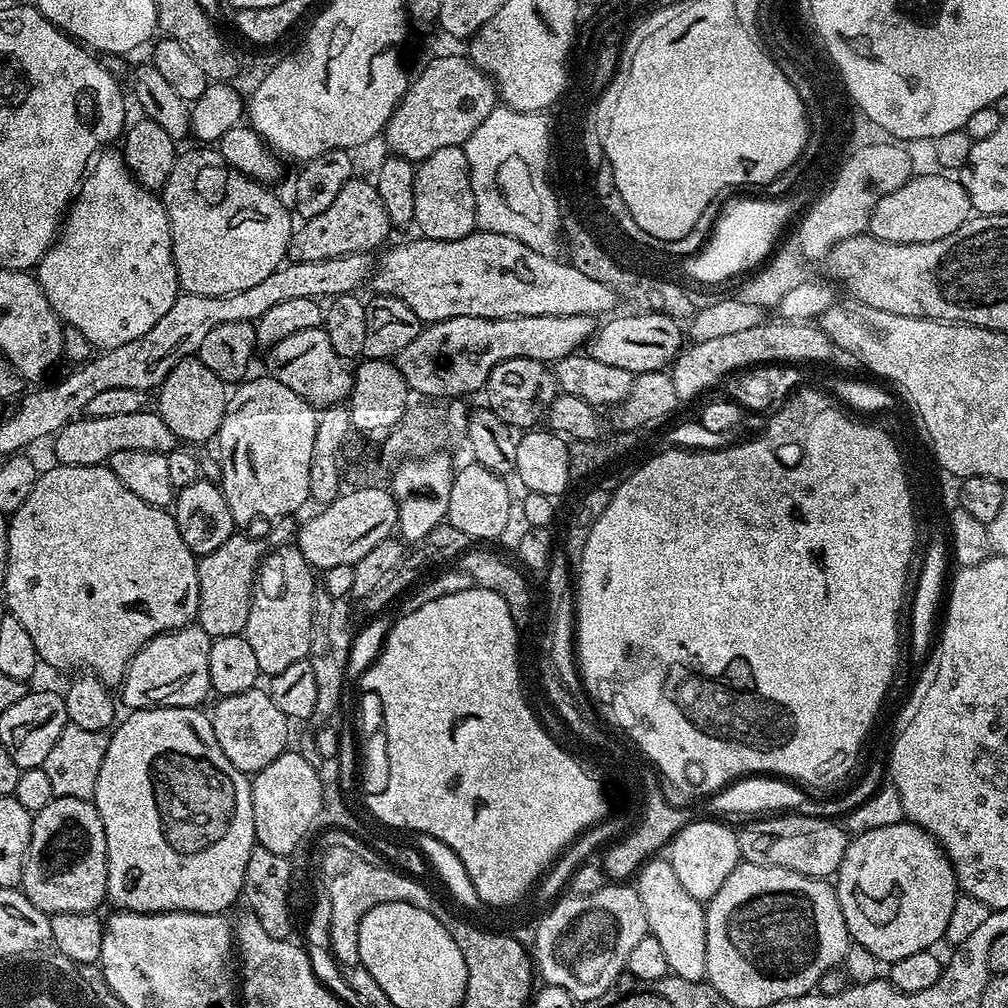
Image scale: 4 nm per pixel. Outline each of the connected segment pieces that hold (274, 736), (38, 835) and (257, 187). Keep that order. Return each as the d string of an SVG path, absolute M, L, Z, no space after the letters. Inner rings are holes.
M257 686L242 694L221 696L215 701L216 709L210 715L214 726L214 738L218 738L218 746L222 746L222 754L234 762L238 771L245 774L261 772L274 758L278 758L289 747L287 716L274 706L263 687Z
M55 797L32 817L30 846L19 887L24 896L49 914L96 912L108 894L106 830L92 800Z
M200 148L177 157L160 197L171 223L181 291L217 297L248 290L285 263L294 223L289 207L266 189L269 187L229 166L219 149Z

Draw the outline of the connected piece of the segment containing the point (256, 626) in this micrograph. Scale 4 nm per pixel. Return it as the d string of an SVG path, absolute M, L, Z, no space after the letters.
M315 575L304 580L304 590L298 590L298 596L292 598L252 598L250 618L246 618L246 626L242 635L250 642L254 654L258 657L258 666L265 677L282 674L286 666L294 666L294 662L307 660L311 642L311 610L318 603L318 580Z

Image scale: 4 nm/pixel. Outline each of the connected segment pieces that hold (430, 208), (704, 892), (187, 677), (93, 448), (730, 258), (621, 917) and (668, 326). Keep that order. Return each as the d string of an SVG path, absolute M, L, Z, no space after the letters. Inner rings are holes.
M442 146L442 150L434 150L430 158L419 161L415 165L414 178L414 224L420 227L419 235L430 240L457 240L466 238L477 231L476 203L474 190L470 182L470 166L466 162L466 154L461 146Z
M704 818L696 820L693 824L685 823L680 832L672 839L666 849L666 859L670 866L674 866L674 875L678 882L694 897L695 900L707 902L718 894L722 882L730 878L736 865L741 863L740 847L736 841L737 833L731 832L724 824L719 824L719 819Z
M198 626L176 628L173 632L163 632L156 636L130 662L130 666L124 671L124 679L119 685L118 700L125 709L137 708L195 708L203 705L203 700L210 696L212 683L210 682L210 646L213 637L206 634Z
M145 410L134 414L117 414L111 418L85 415L65 424L56 433L54 443L60 464L94 466L104 464L114 454L118 454L118 450L154 450L167 454L177 447L178 441L166 426L166 422L162 422L159 411Z
M769 198L733 199L715 217L716 225L707 237L710 242L708 252L704 252L700 260L690 262L690 273L698 277L696 284L720 284L723 280L746 271L747 268L752 270L763 265L773 255L778 244L776 239L779 238L784 223L793 216L793 209L786 209L785 204L774 204Z
M624 882L605 883L602 890L598 890L589 896L573 896L571 894L561 895L547 910L549 910L549 912L546 913L541 920L537 919L535 921L537 940L532 947L530 947L530 955L534 961L535 971L538 973L539 979L541 976L541 981L543 981L544 984L562 986L562 990L566 990L578 1002L593 1000L599 996L607 996L612 983L619 980L622 973L627 969L630 950L634 950L634 946L638 946L638 942L642 942L642 938L649 935L648 923L646 922L646 910L642 910L642 898L638 898L635 887L629 886Z
M636 310L631 314L633 316L613 315L608 318L613 320L605 319L605 324L601 323L587 342L587 356L594 358L594 362L606 362L609 366L618 366L621 370L630 370L633 374L667 369L682 351L681 325L666 314L657 312Z

